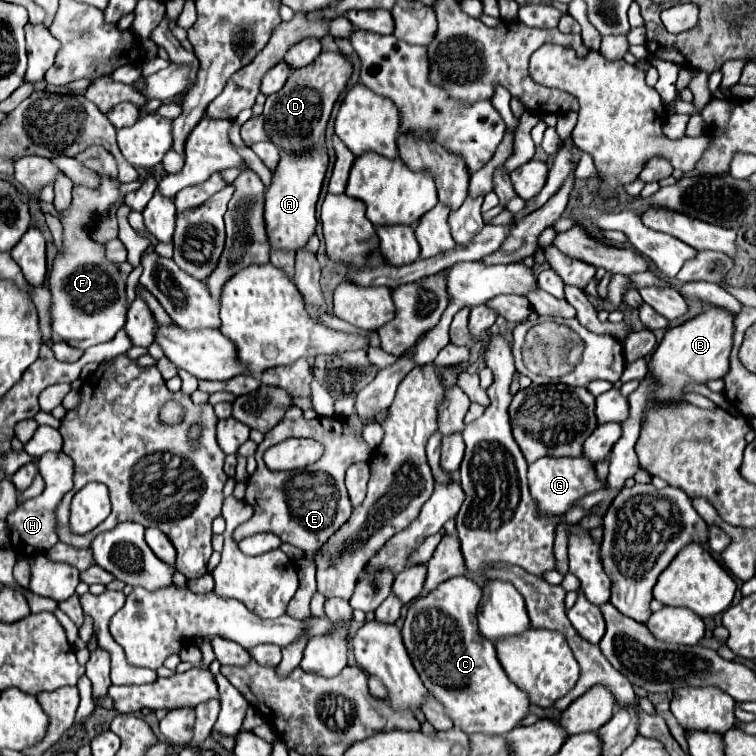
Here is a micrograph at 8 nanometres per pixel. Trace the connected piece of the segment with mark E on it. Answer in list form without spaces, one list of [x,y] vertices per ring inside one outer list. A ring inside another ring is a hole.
[[[290,406],[290,410],[284,414],[284,418],[264,434],[264,440],[260,442],[256,450],[256,472],[248,478],[246,488],[246,502],[254,508],[254,516],[236,528],[234,540],[240,542],[246,536],[258,534],[258,532],[272,532],[282,542],[288,542],[296,548],[300,548],[308,560],[314,558],[314,552],[326,544],[326,538],[330,538],[352,514],[348,492],[344,486],[344,472],[346,466],[352,462],[368,460],[370,452],[366,442],[358,442],[354,438],[354,432],[348,428],[348,424],[342,418],[314,418],[306,420],[302,416],[302,410],[298,406]],[[288,438],[312,438],[324,446],[324,456],[302,468],[302,470],[286,470],[286,472],[274,472],[270,470],[262,454],[272,446],[280,444]]]

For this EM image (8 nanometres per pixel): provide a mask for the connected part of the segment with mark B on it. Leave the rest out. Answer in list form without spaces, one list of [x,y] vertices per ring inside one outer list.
[[[706,304],[704,310],[686,320],[682,326],[666,330],[662,342],[652,354],[648,362],[650,374],[658,380],[658,390],[654,400],[670,402],[682,398],[682,390],[690,382],[704,384],[712,378],[722,378],[728,372],[728,356],[732,350],[732,336],[734,336],[734,316],[730,312],[722,312],[722,308],[714,308]]]

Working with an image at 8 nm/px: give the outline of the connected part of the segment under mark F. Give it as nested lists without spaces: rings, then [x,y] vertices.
[[[100,176],[98,190],[74,186],[72,194],[72,206],[62,214],[64,250],[56,256],[50,274],[52,342],[66,342],[72,348],[86,350],[100,342],[112,340],[126,322],[126,286],[120,278],[116,264],[104,258],[102,244],[90,238],[90,230],[96,226],[98,212],[106,210],[112,202],[118,200],[118,180]]]

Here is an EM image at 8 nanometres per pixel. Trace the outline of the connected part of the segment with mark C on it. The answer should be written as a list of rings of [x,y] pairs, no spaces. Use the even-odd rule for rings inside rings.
[[[456,576],[446,580],[434,592],[430,592],[430,596],[410,604],[410,610],[402,628],[402,638],[408,650],[408,656],[418,676],[422,678],[424,686],[444,706],[446,714],[454,720],[456,726],[460,726],[466,734],[474,734],[474,732],[506,734],[514,726],[518,726],[518,722],[526,716],[530,708],[530,698],[528,694],[518,690],[514,682],[508,680],[500,660],[496,658],[494,644],[486,640],[484,636],[480,636],[476,626],[476,612],[478,612],[480,598],[482,598],[482,590],[478,584],[474,584],[474,580],[466,576]]]

